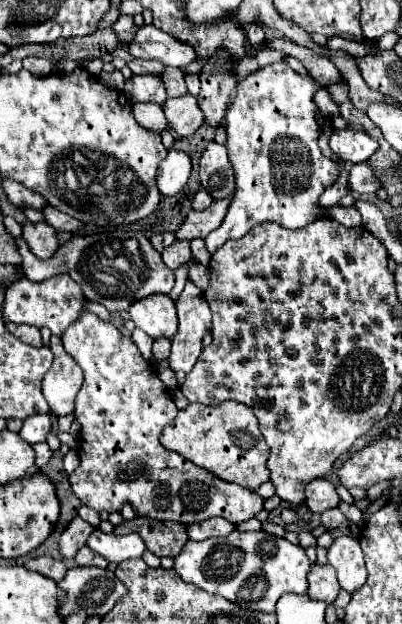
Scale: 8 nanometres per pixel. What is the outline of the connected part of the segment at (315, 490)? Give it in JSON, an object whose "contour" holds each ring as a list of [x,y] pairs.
{"contour":[[[315,478],[307,488],[307,506],[311,512],[317,512],[317,514],[323,514],[325,510],[331,510],[331,508],[337,508],[339,506],[339,494],[335,490],[335,486],[327,480],[327,478]]]}

